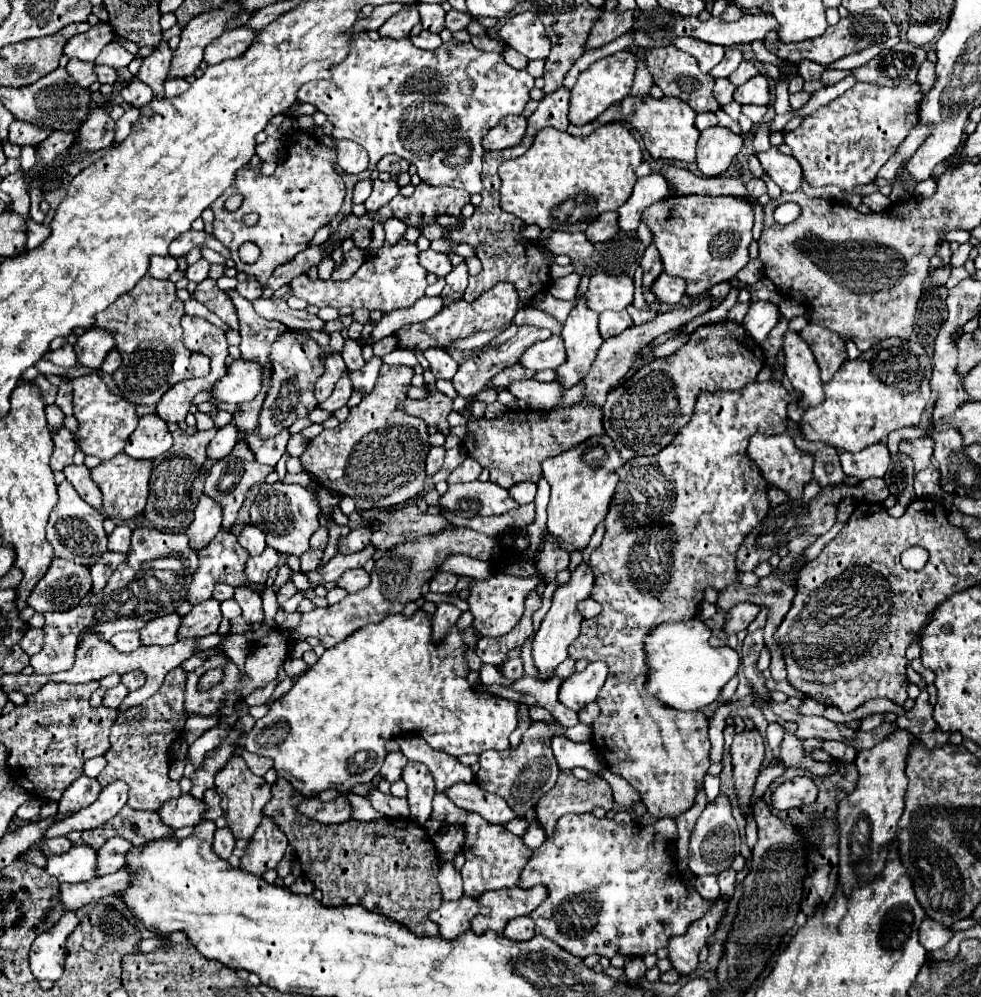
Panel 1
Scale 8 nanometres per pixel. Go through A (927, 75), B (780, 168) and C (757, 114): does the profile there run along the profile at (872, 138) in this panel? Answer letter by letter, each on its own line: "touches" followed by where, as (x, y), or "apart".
A: touches (920, 87)
B: touches (799, 165)
C: apart

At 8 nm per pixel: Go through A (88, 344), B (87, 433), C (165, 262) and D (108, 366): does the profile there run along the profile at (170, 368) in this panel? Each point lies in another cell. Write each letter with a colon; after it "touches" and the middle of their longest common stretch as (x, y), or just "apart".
A: touches (109, 331)
B: touches (128, 401)
C: touches (156, 278)
D: touches (120, 361)

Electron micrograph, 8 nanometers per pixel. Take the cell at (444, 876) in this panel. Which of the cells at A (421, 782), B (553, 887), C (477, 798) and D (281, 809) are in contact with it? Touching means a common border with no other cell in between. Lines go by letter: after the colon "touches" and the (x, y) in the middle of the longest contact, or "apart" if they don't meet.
A: apart
B: apart
C: apart
D: touches (438, 883)

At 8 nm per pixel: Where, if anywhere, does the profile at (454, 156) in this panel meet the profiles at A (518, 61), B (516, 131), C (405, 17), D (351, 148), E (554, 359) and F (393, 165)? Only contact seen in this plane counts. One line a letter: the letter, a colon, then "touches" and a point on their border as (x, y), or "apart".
A: touches (510, 65)
B: touches (496, 125)
C: touches (393, 38)
D: touches (358, 144)
E: apart
F: touches (394, 154)

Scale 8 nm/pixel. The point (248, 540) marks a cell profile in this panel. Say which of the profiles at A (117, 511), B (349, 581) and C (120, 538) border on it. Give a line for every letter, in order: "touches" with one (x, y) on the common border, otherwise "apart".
A: apart
B: apart
C: apart

